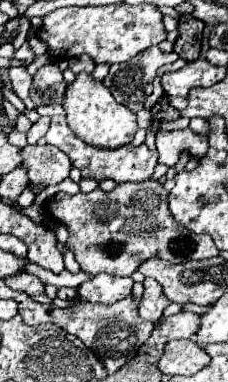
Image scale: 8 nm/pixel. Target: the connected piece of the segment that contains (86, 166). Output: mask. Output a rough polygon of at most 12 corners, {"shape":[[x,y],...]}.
{"shape":[[52,117],[46,143],[82,177],[146,181],[158,151],[146,145],[90,147],[66,117]]}

